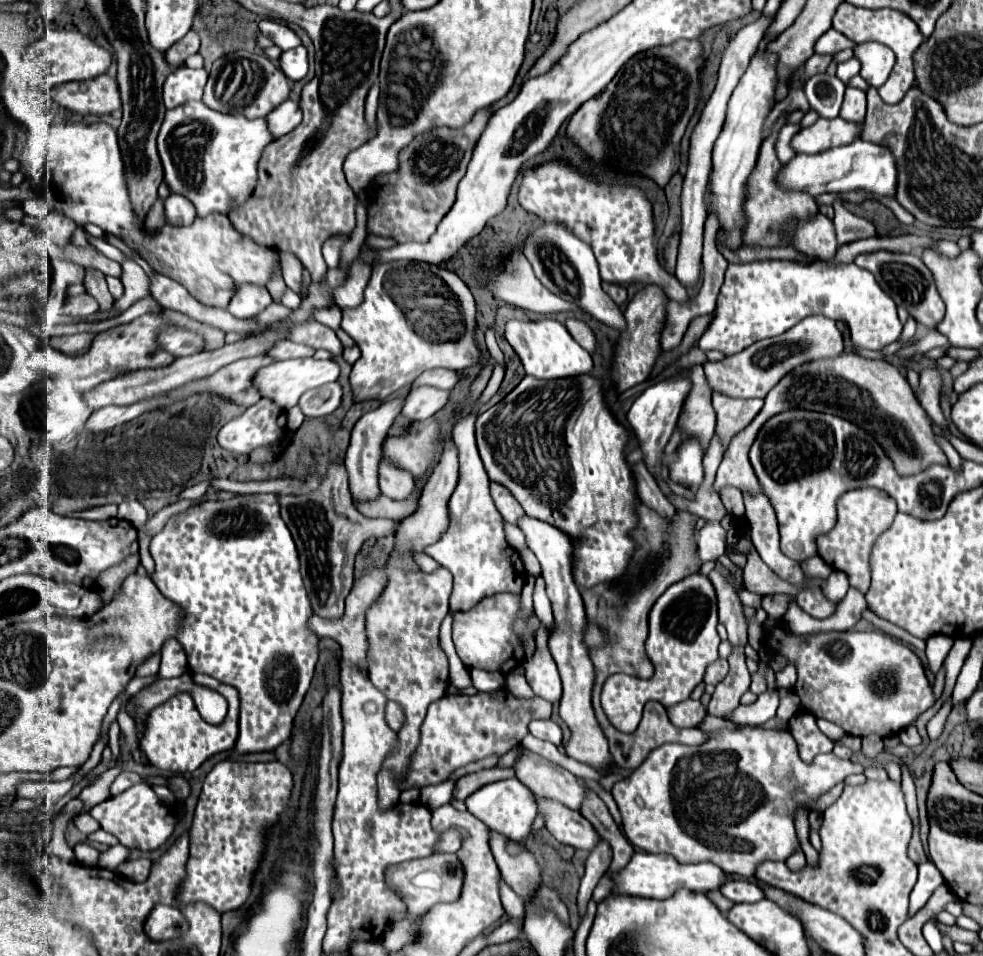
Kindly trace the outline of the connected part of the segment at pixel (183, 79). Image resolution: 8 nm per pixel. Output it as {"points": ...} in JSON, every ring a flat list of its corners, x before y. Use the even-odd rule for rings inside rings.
{"points":[[181,66,181,68,173,70,173,72,167,76,165,84,163,84,163,102,165,102,165,106,167,106,167,108,177,108,177,106,185,104,187,100,201,100,205,82,207,82,207,72,205,72,205,68,193,70,193,68]]}

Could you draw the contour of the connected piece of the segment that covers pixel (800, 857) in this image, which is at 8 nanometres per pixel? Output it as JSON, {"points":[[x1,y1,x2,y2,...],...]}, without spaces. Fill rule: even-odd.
{"points":[[801,848,796,850,787,860,786,863,792,871,797,871,806,865,806,858]]}

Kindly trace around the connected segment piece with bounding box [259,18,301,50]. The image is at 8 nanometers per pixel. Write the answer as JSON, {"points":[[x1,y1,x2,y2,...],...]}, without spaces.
{"points":[[267,18,259,22,259,30,261,30,263,36,267,36,269,40,273,40,273,44,279,46,281,50,291,50,291,48,297,48,301,44,299,36,291,28,283,26,279,22,267,20]]}

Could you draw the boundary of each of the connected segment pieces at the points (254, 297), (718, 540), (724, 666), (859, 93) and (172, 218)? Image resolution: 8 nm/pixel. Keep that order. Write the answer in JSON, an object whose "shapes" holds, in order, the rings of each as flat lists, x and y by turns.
{"shapes":[[[241,284,231,298,227,310,235,318,253,318,273,302,266,287,254,284]],[[707,520,705,526,697,532,699,556,703,562,717,560,721,554,725,554,725,534,727,532,721,528,721,524,711,520]],[[719,658,715,660,715,664,709,664,707,666,707,672,705,672,705,684,719,684,723,678,725,678,725,674,729,672,729,664,726,659]],[[847,88,845,90,845,100,841,106,841,118,853,124,861,124,865,120,865,92,859,88]],[[169,194,165,200,165,220,167,224,191,224,195,220,193,204,179,194]]]}

